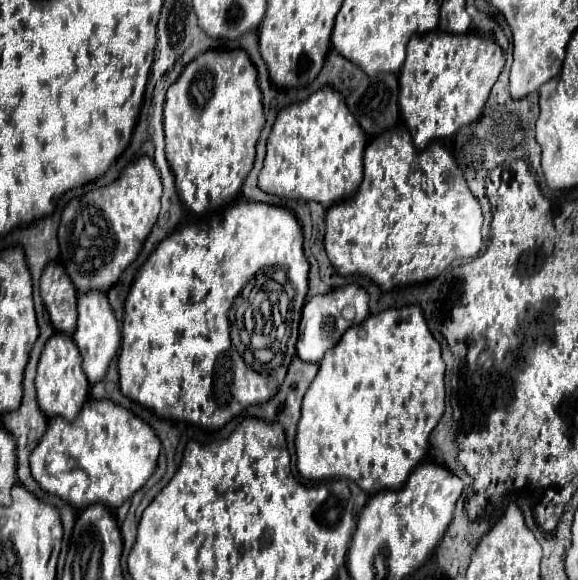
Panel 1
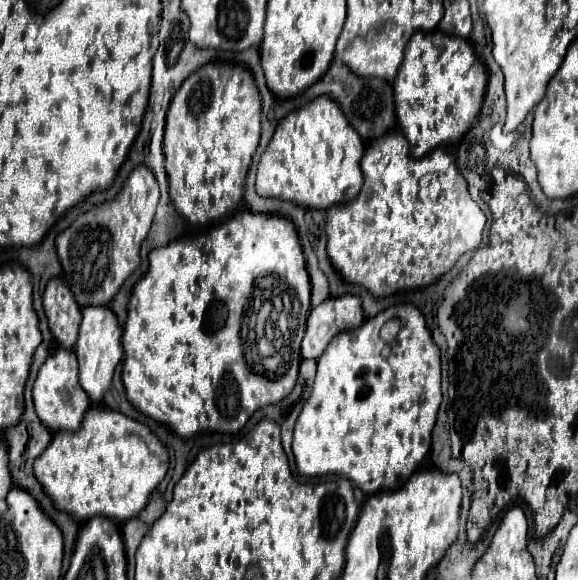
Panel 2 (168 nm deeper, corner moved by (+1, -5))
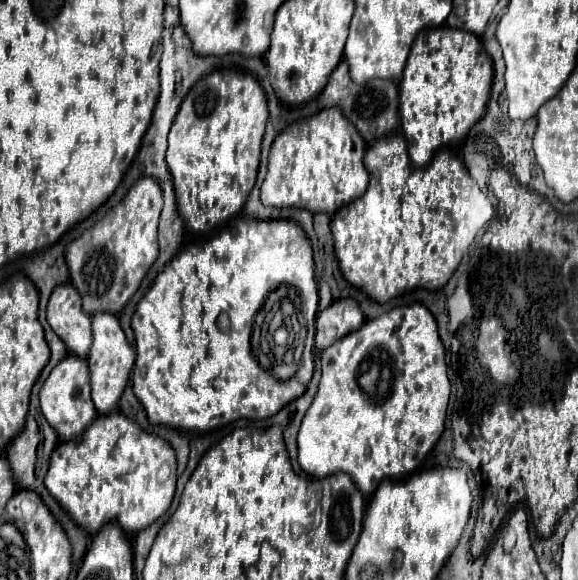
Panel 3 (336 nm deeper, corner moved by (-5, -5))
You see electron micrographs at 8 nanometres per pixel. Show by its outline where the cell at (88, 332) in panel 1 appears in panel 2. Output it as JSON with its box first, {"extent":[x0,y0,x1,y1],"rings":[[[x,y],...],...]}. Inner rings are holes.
{"extent":[74,307,124,405],"rings":[[[84,307],[82,309],[80,337],[78,337],[74,351],[80,363],[80,385],[84,387],[92,403],[100,405],[104,393],[110,389],[114,369],[120,363],[122,353],[124,353],[122,351],[122,329],[110,307]]]}

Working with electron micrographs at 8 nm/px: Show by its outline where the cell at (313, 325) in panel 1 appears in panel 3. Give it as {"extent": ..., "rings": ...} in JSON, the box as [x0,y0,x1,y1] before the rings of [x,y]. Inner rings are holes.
{"extent":[314,299,364,351],"rings":[[[354,299],[334,301],[316,317],[316,339],[314,339],[316,349],[324,351],[346,333],[360,329],[362,323],[364,323],[364,315],[360,311],[358,301]]]}

